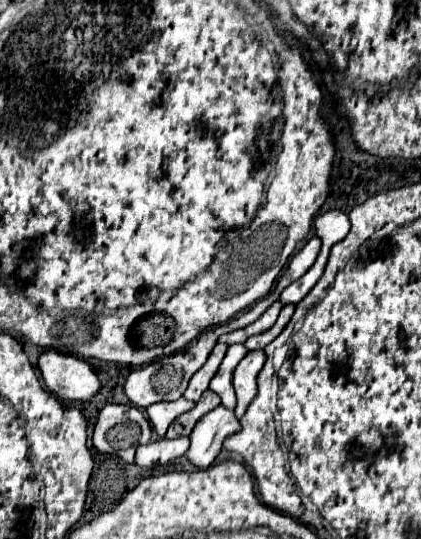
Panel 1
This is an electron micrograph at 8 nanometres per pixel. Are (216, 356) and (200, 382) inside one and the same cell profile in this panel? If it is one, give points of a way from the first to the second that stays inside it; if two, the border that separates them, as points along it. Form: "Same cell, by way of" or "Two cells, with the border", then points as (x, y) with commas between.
Same cell, by way of (209, 369)

